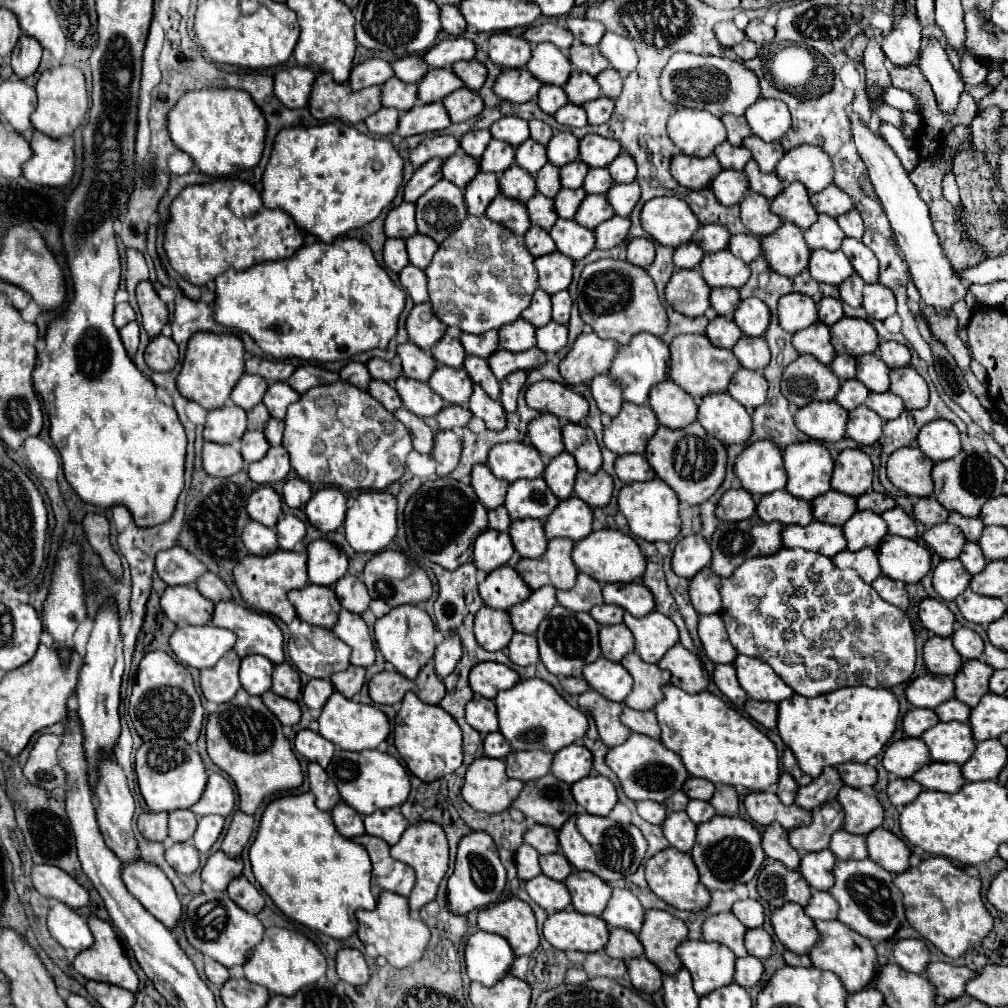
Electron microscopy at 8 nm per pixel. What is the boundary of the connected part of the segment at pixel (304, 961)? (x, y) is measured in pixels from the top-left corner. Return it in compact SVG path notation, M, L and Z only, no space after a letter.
M268 927L262 941L248 953L244 973L248 981L266 987L270 993L290 997L304 985L312 985L326 975L326 959L308 937L284 927Z

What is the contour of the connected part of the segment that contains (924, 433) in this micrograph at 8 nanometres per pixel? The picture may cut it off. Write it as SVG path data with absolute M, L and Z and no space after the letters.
M936 419L918 433L918 447L932 461L950 459L960 451L960 431L946 419Z

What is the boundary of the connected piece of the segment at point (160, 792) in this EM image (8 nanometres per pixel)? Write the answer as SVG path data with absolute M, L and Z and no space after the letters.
M152 739L144 741L136 751L136 775L140 793L150 811L174 811L192 807L206 789L208 773L196 745L188 745L184 739Z

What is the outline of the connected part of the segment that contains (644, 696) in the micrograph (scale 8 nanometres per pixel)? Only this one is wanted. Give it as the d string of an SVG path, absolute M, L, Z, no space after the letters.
M628 653L620 665L632 675L634 689L626 699L626 705L636 711L650 711L662 701L662 687L670 683L670 673L658 665L642 661L636 653Z

